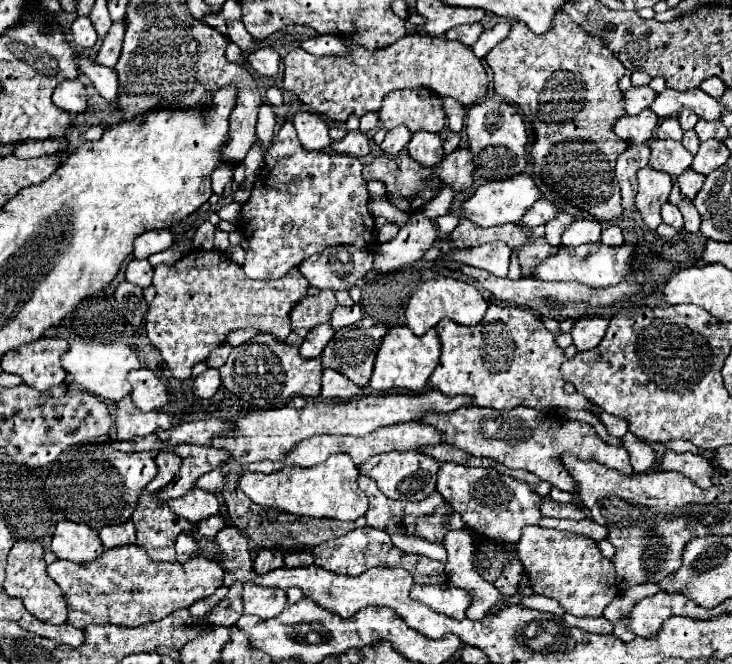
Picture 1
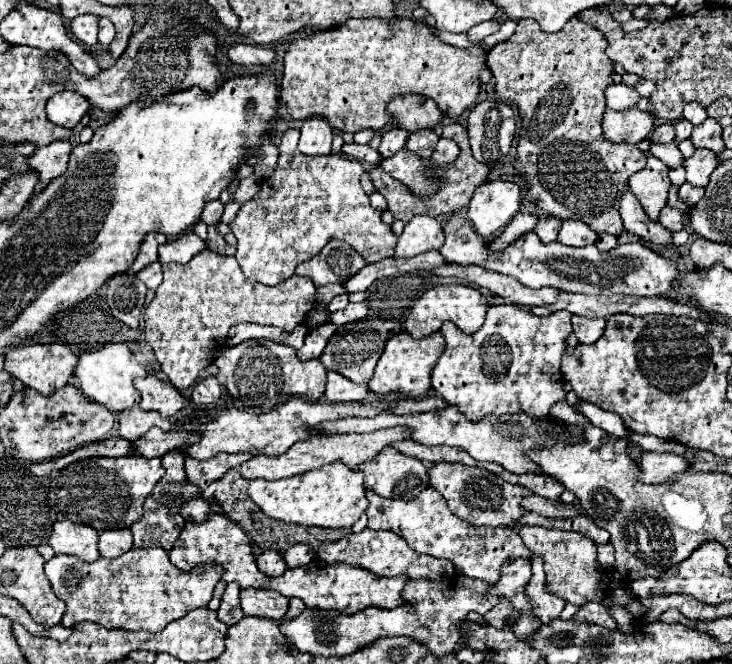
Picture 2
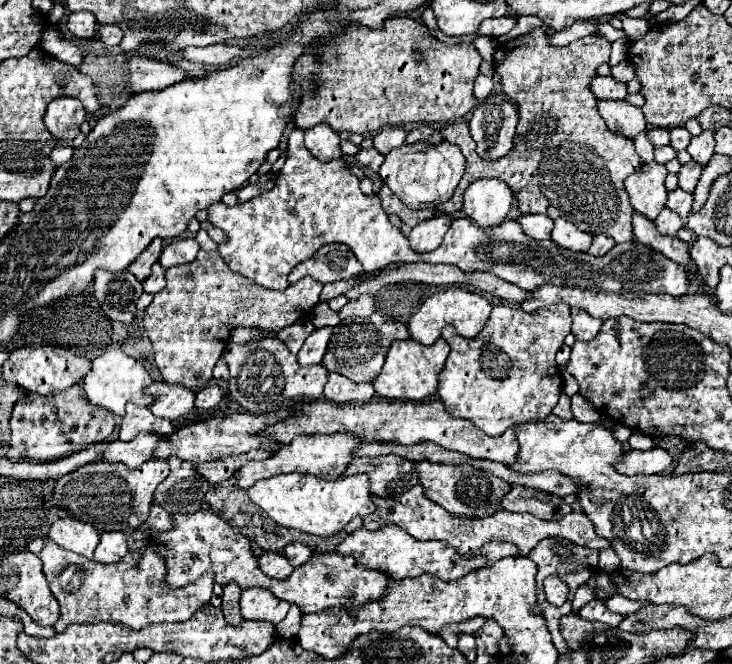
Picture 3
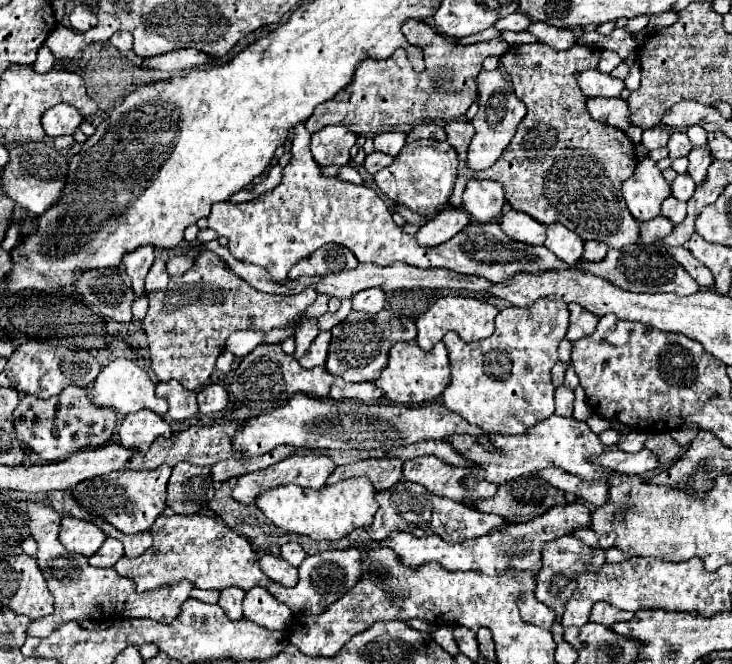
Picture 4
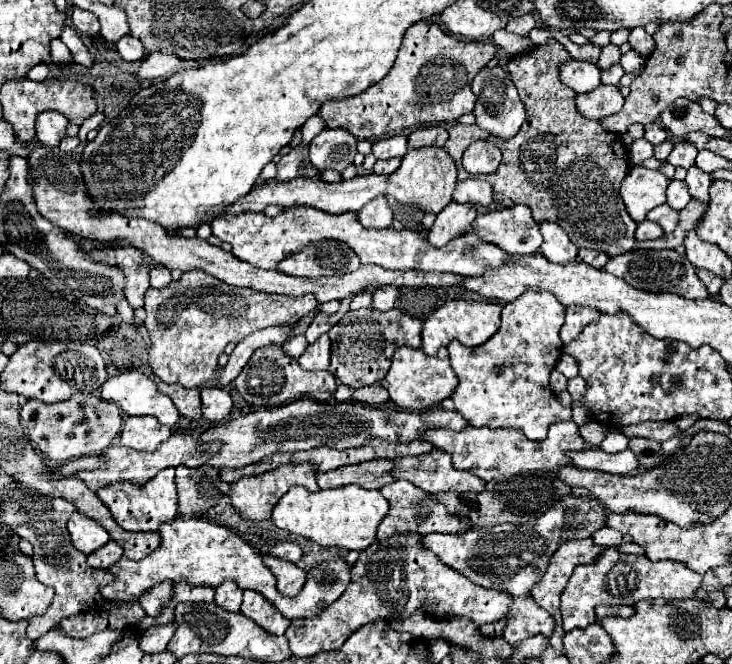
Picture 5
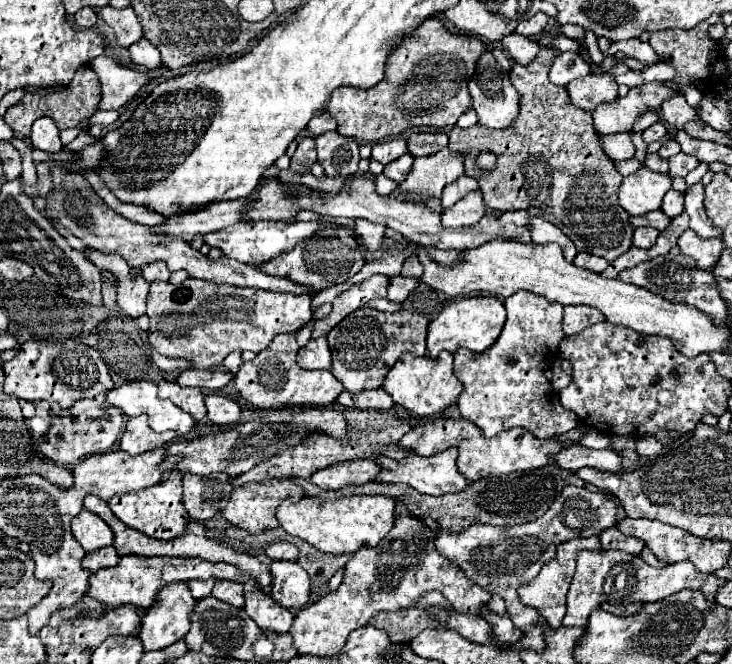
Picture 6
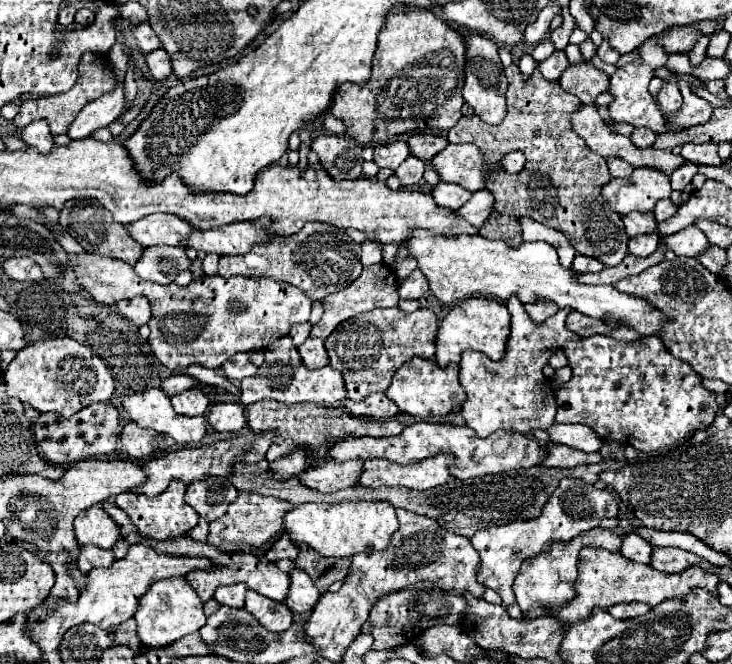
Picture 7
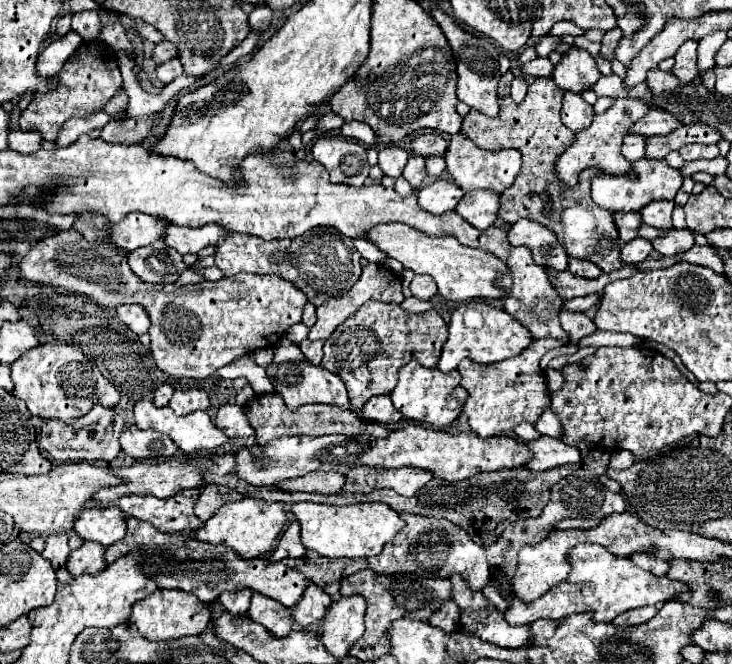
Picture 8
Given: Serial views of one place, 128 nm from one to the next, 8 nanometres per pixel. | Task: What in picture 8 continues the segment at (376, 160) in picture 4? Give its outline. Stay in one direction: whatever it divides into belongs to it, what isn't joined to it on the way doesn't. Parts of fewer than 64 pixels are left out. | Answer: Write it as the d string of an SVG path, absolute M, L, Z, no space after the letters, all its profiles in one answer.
M410 156L406 168L404 168L404 178L412 184L412 188L418 188L426 180L426 166L422 156Z

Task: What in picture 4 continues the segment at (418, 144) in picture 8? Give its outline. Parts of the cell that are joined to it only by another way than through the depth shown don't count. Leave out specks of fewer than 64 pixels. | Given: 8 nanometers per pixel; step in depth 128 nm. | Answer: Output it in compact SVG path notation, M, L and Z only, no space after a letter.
M408 20L402 26L402 32L410 46L422 48L424 54L424 72L416 72L408 62L406 50L398 48L388 60L364 60L354 74L354 82L338 92L336 98L316 106L314 114L306 120L310 132L318 132L330 124L344 124L358 136L374 136L382 126L410 124L414 126L408 132L408 142L420 138L446 140L446 132L438 124L422 124L424 120L452 120L466 114L466 110L476 100L476 76L482 70L482 62L488 56L502 56L508 52L508 44L502 38L492 42L480 42L462 46L444 38L436 28L428 26L422 20Z

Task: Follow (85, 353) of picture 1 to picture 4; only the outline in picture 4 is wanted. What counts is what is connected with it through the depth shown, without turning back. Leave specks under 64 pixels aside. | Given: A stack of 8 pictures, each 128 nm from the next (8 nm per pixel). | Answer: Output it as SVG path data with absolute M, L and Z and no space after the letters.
M116 358L106 368L102 368L92 390L94 390L94 404L114 408L120 414L130 414L130 412L138 412L142 408L148 408L148 410L156 412L158 416L164 416L168 410L166 400L156 396L156 392L154 392L156 384L148 378L148 374L142 368L138 368L132 360L126 360L126 358Z

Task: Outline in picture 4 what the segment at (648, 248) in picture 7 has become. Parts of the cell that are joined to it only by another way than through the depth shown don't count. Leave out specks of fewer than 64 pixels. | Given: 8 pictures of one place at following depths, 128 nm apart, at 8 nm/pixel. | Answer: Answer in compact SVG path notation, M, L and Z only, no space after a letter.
M658 216L654 220L648 220L648 222L642 222L640 224L640 242L644 244L654 244L658 240L662 240L664 236L668 236L672 232L672 222L664 216Z

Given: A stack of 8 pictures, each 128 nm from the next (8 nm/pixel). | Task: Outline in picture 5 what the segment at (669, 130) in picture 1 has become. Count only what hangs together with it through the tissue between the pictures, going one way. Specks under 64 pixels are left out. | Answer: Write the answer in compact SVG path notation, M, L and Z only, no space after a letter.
M650 122L650 124L646 124L644 126L646 128L646 134L644 134L644 138L650 142L650 144L662 144L664 140L668 140L668 132L664 130L664 126L660 126L658 122Z

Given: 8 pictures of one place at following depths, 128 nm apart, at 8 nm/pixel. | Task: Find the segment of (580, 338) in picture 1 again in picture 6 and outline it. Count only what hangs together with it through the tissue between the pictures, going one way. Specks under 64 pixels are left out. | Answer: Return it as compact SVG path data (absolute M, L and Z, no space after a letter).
M566 306L564 308L564 334L572 336L582 332L584 328L604 322L606 318L602 316L602 312L590 308L590 306Z

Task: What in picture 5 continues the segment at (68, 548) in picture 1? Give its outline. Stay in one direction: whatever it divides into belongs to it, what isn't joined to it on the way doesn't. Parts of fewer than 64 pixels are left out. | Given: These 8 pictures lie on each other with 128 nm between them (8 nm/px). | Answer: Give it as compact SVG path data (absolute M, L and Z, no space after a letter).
M74 512L70 522L68 522L68 530L72 536L72 544L74 548L78 548L84 554L92 554L94 550L102 548L106 542L110 542L108 532L92 518Z

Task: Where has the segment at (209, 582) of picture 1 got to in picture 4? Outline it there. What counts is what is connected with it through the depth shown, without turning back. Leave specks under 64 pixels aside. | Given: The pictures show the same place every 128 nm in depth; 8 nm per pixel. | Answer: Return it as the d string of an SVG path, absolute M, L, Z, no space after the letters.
M20 500L18 508L26 514L30 536L38 542L36 560L38 560L38 566L48 582L48 590L54 596L54 612L46 618L30 622L28 630L26 630L28 636L46 638L60 624L76 620L76 618L84 618L84 616L94 618L94 620L100 620L102 616L150 618L150 620L156 620L162 624L170 624L178 616L182 602L186 602L190 598L190 590L194 586L188 580L180 580L180 582L138 594L134 588L134 582L120 576L114 568L94 568L88 564L86 556L78 556L78 554L66 552L66 548L62 548L62 542L58 540L60 520L64 516L62 512L56 512L52 506L44 506L38 502L28 502L28 500Z

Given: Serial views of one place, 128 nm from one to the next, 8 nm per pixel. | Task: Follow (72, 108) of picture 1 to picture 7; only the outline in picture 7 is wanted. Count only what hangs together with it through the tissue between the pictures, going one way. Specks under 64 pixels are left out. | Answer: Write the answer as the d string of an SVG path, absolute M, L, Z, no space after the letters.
M36 120L34 124L28 124L20 132L20 140L26 142L28 146L38 148L42 154L50 152L50 148L54 146L54 136L50 134L50 128L48 128L46 120Z

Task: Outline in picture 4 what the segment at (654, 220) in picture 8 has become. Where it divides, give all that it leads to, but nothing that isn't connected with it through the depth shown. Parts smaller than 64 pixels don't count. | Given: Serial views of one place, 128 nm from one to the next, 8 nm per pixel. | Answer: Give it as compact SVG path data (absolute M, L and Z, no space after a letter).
M688 174L676 176L674 182L670 184L672 196L674 196L676 200L680 200L680 202L688 202L688 200L692 198L692 194L694 194L694 188L696 188L696 184L694 184L694 180L690 180Z

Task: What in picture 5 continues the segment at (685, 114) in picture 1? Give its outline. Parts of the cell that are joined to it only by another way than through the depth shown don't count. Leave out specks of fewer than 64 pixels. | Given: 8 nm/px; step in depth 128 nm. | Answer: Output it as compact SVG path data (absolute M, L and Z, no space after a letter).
M676 142L674 144L674 150L670 152L670 156L668 156L668 162L672 164L672 166L682 166L682 168L692 168L694 164L696 164L696 154L698 154L698 150L694 150L694 146L692 144L688 144L688 142Z

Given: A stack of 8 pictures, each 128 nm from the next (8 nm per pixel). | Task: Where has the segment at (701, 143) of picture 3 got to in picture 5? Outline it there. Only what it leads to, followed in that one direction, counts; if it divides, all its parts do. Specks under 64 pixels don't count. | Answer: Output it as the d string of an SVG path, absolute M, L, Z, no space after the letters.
M692 166L688 170L688 176L686 176L686 184L690 188L690 196L702 204L708 204L708 188L710 188L710 174L706 172L700 172L696 166Z

